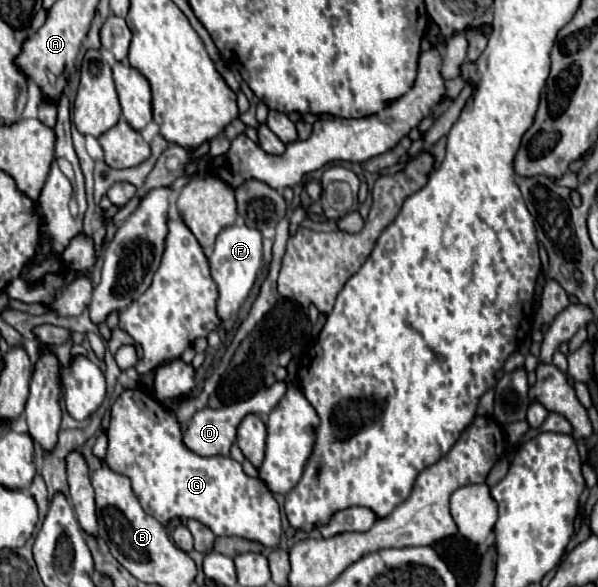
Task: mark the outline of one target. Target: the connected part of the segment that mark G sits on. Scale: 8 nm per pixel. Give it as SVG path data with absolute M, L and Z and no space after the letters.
M125 390L111 410L111 424L107 428L109 448L105 456L105 464L127 476L131 480L133 492L141 502L143 510L157 518L161 524L167 524L171 518L195 518L205 524L215 536L239 536L245 540L253 540L263 544L265 548L279 546L281 540L281 512L273 494L267 490L265 482L259 478L251 478L243 472L241 464L229 456L211 456L203 458L193 454L183 446L183 434L179 422L173 414L169 414L155 398L145 394L143 390Z

